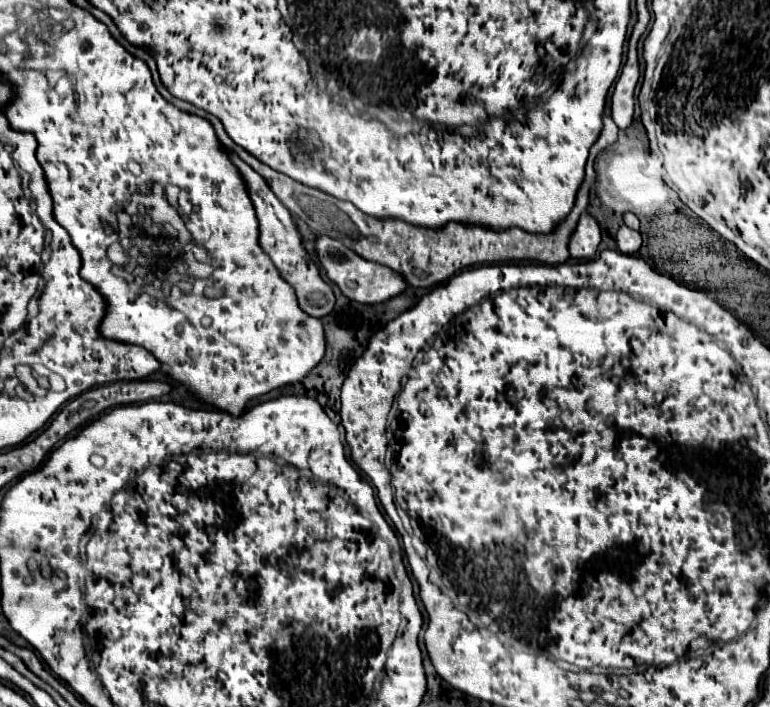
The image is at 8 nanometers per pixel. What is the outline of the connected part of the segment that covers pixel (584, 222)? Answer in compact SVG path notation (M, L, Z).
M583 214L569 242L571 258L593 258L599 242L601 242L601 230L597 220L589 214Z

